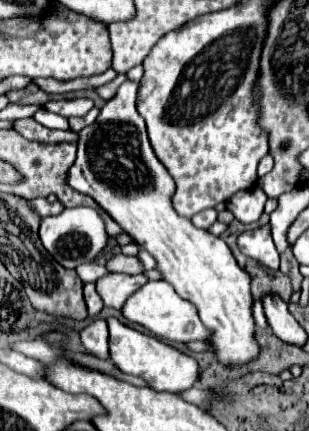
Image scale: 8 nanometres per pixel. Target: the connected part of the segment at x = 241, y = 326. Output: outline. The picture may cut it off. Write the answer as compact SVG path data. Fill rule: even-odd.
M126 80L118 88L116 96L102 106L96 122L78 132L78 156L72 168L68 170L66 182L76 192L92 196L122 226L122 230L128 232L138 242L140 248L148 250L156 258L158 270L164 274L164 280L174 286L178 296L182 296L184 300L192 302L198 308L200 320L208 330L214 332L210 342L218 360L222 364L234 364L234 366L246 364L254 360L260 352L254 338L256 324L252 318L250 274L236 264L230 248L220 236L212 236L208 230L196 228L188 218L178 216L176 210L172 208L170 196L174 194L174 180L168 174L168 170L160 164L160 160L156 158L150 146L144 120L136 110L136 92L138 92L138 84Z

